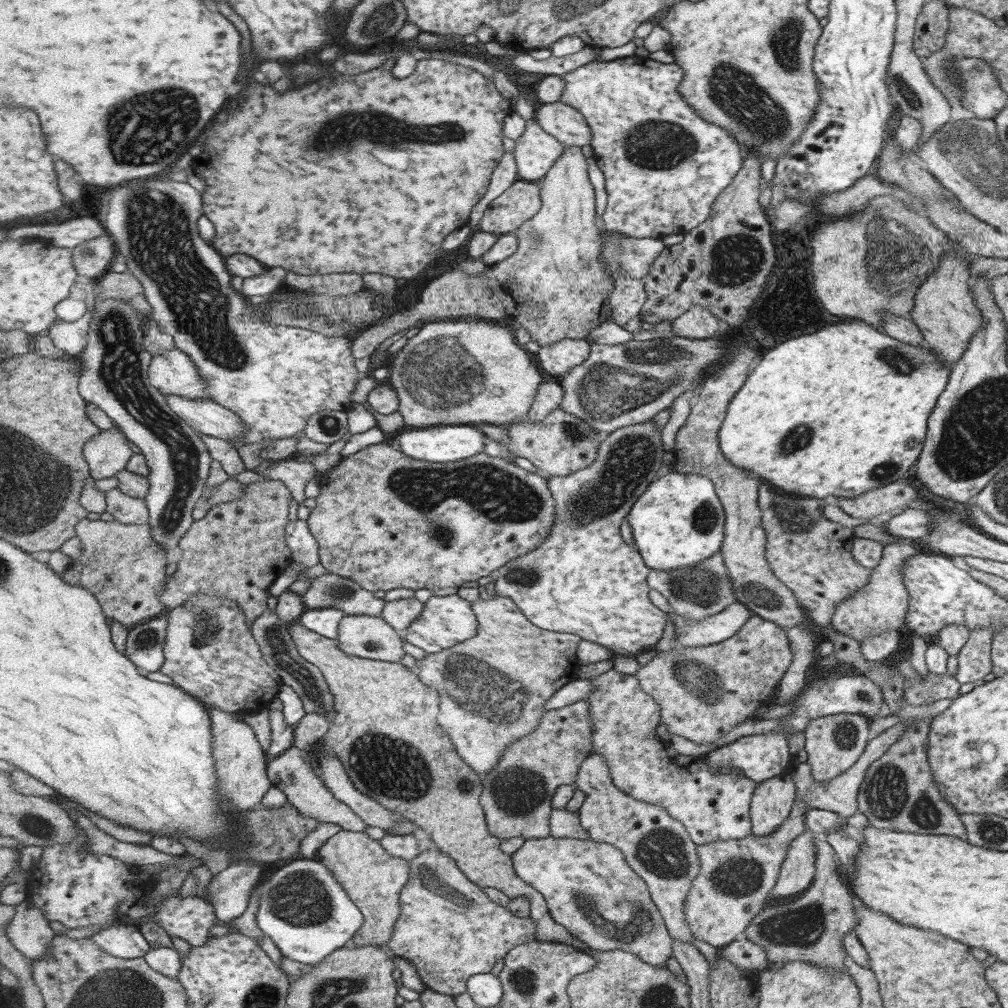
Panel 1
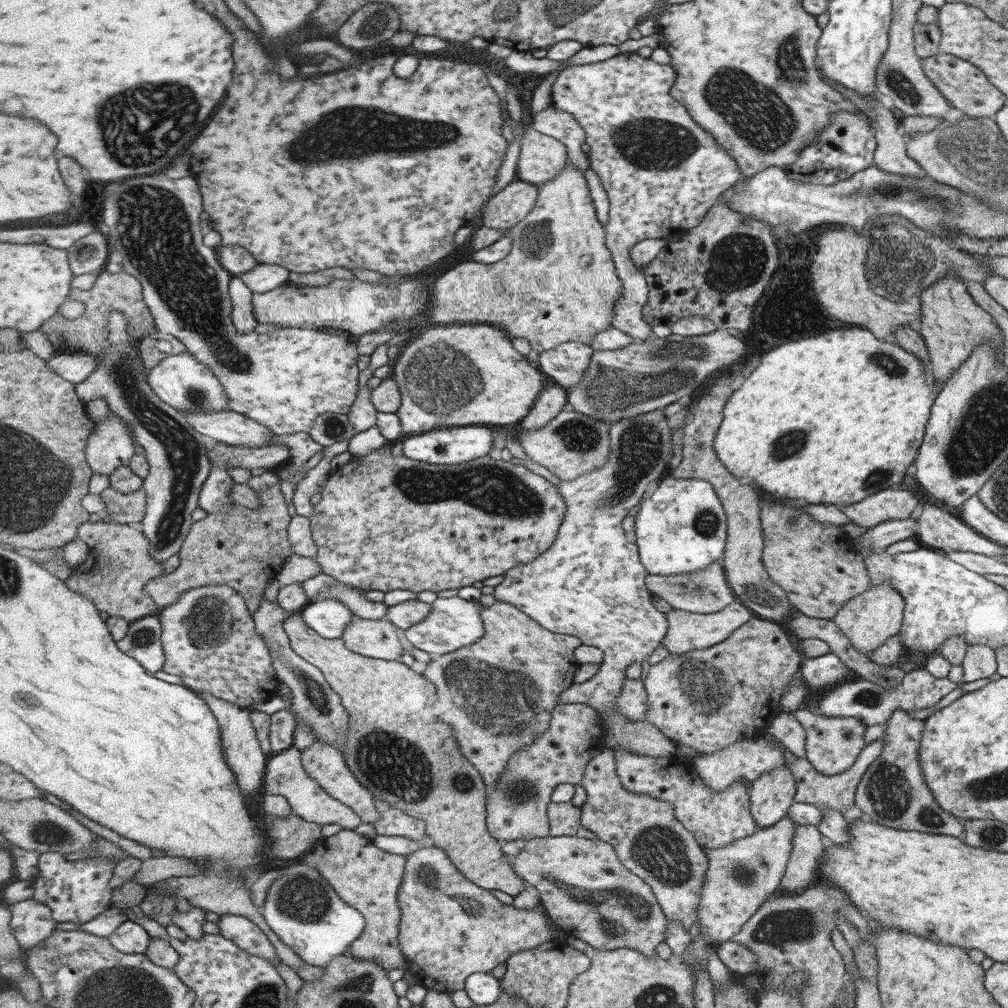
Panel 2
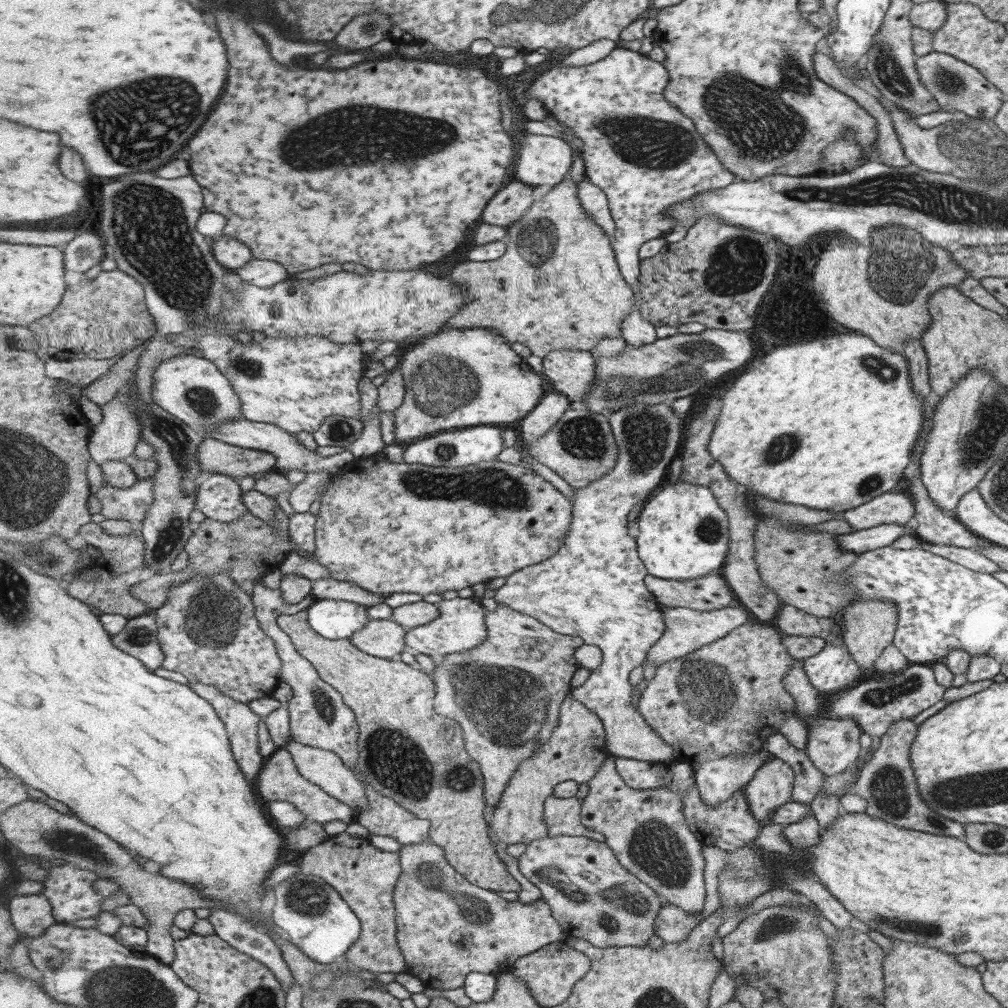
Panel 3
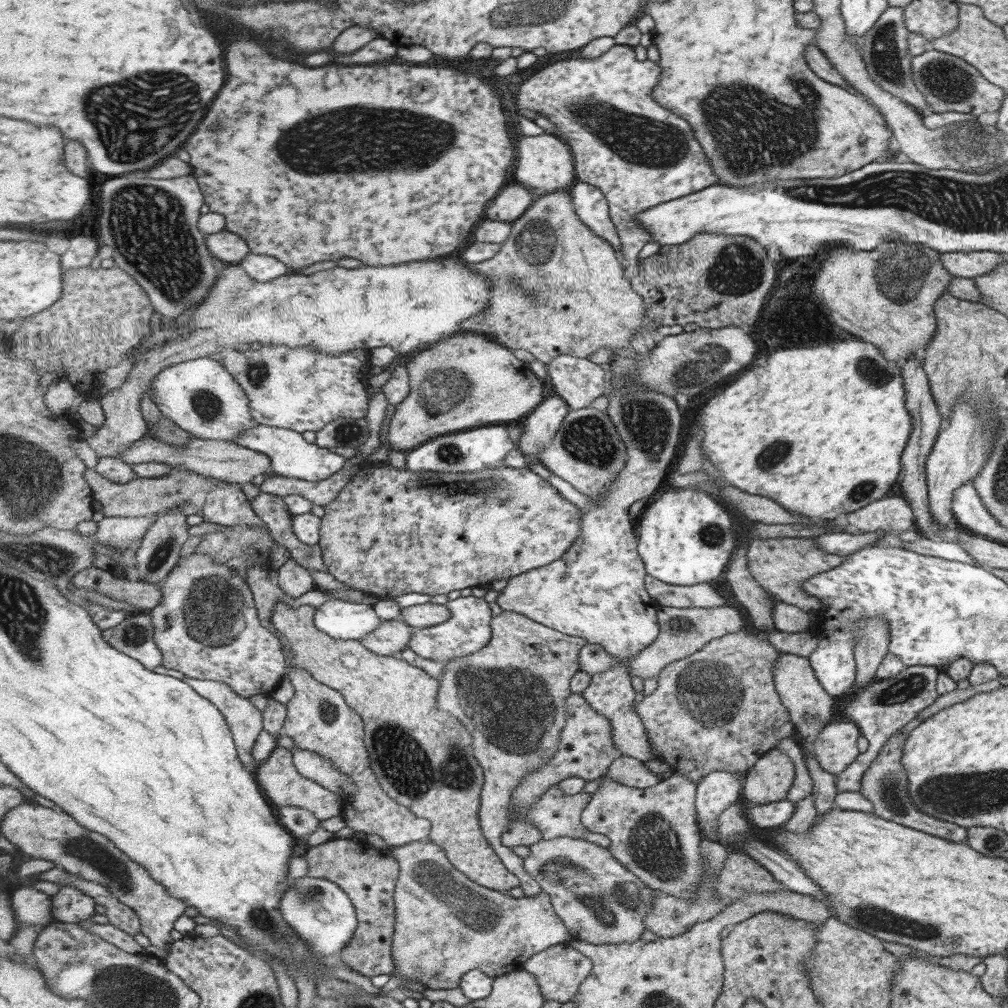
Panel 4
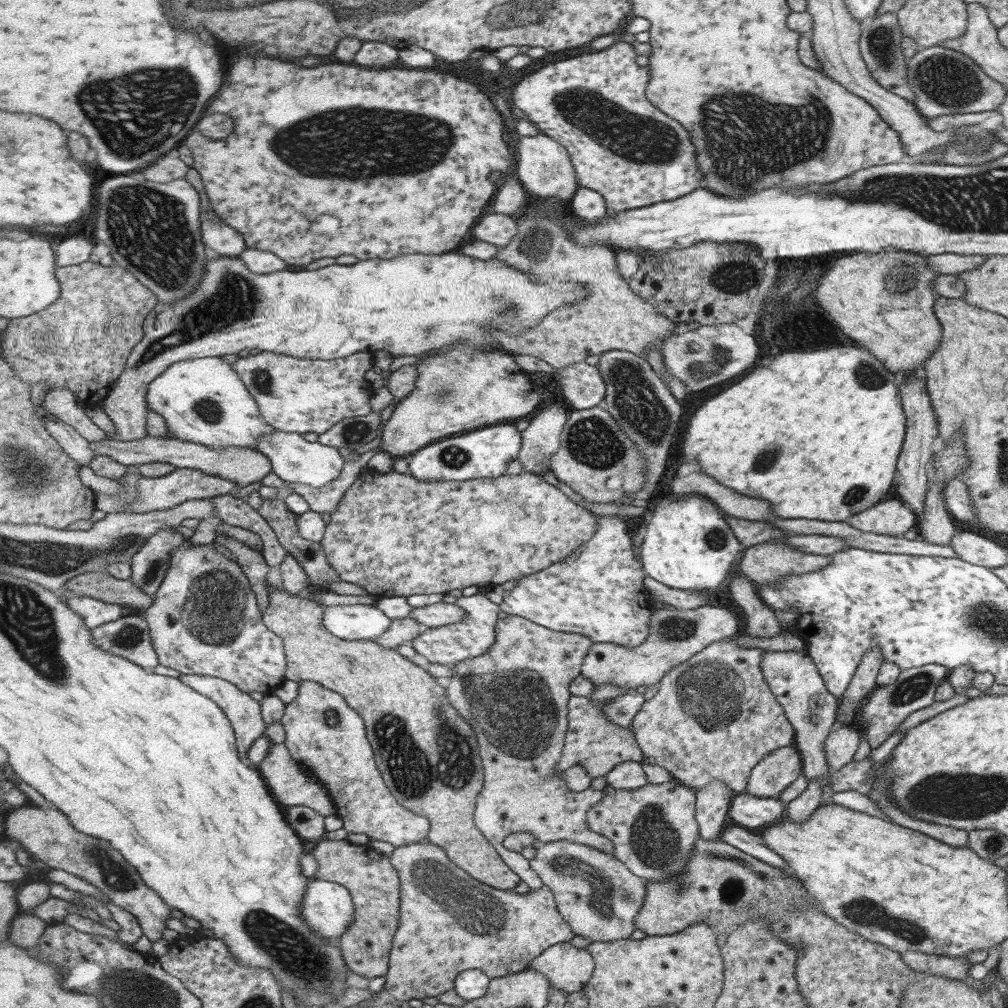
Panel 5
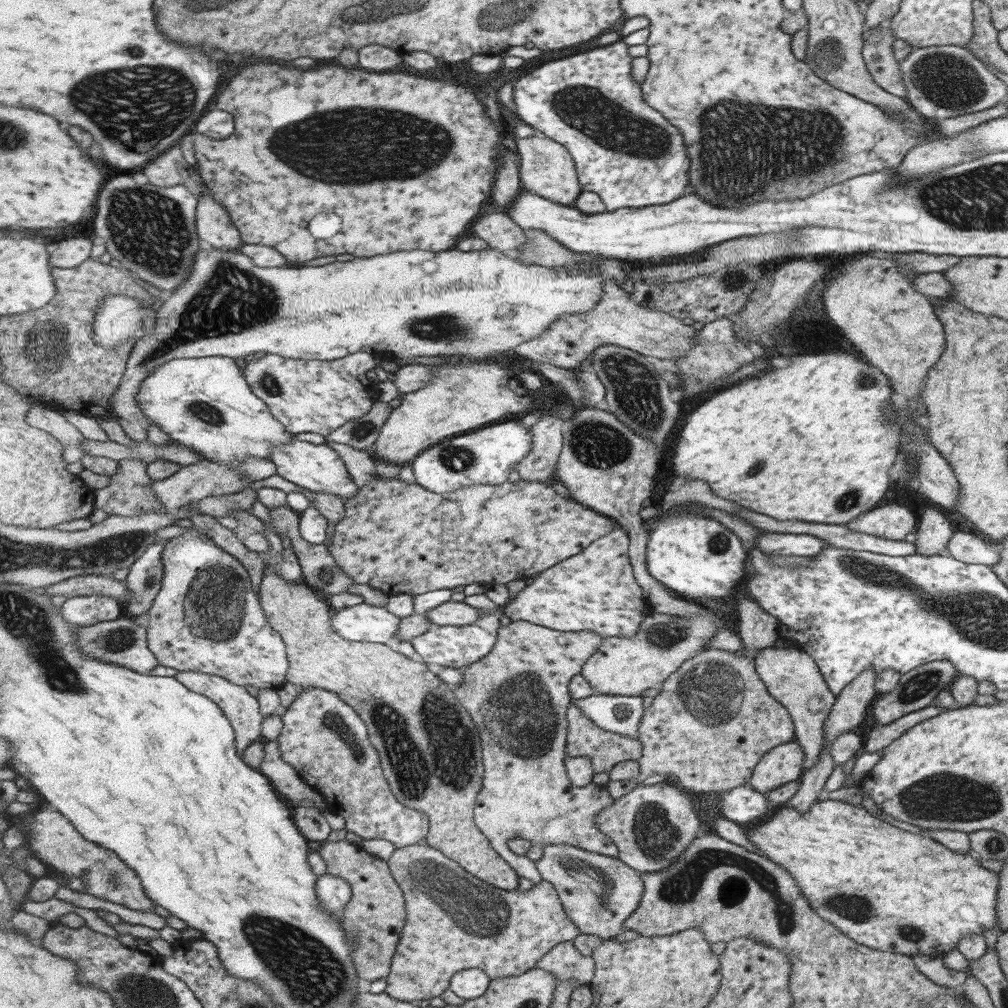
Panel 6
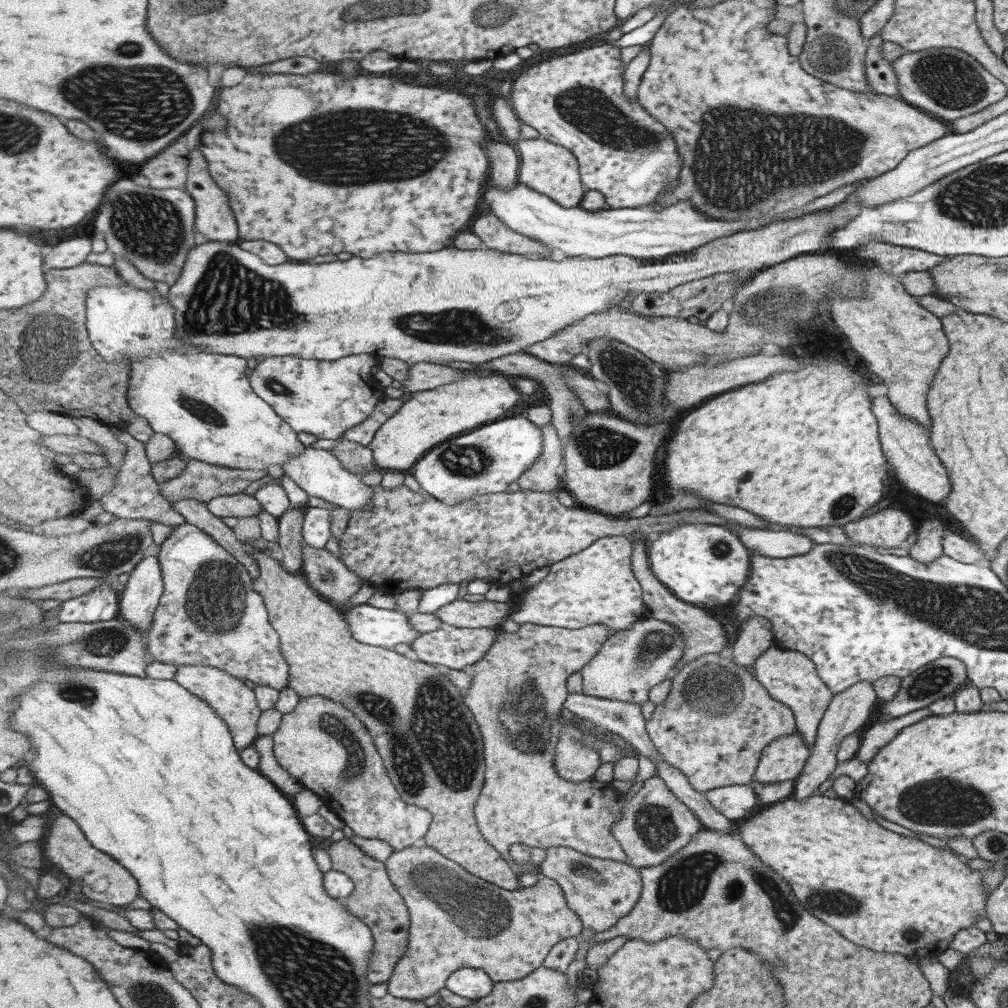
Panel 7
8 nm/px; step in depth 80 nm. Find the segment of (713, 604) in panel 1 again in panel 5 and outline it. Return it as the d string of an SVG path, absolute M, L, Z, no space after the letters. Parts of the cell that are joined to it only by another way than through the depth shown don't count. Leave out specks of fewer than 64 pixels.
M651 576L646 578L646 587L650 589L655 600L663 601L677 609L696 609L709 604L709 596L704 590L679 590L671 588L653 579Z

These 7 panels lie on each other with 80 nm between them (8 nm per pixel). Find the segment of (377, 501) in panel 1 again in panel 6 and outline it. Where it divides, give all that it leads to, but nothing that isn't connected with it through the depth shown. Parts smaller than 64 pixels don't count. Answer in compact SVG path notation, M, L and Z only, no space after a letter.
M374 478L371 482L363 485L362 490L354 498L345 501L345 517L335 525L332 544L329 546L332 555L336 558L336 563L343 569L349 578L353 578L356 584L367 584L373 588L382 590L390 597L401 594L411 593L415 595L433 592L434 590L452 589L457 586L467 586L475 583L494 583L506 584L512 580L528 580L530 577L537 576L548 568L570 559L572 556L579 555L586 550L590 544L603 538L606 534L613 532L616 528L622 528L622 524L614 518L606 517L597 513L571 497L563 497L555 492L552 484L539 483L533 481L518 480L517 483L507 482L503 484L479 484L471 488L462 488L459 492L446 492L446 494L437 494L432 490L427 490L419 483L404 483L399 478L383 480Z

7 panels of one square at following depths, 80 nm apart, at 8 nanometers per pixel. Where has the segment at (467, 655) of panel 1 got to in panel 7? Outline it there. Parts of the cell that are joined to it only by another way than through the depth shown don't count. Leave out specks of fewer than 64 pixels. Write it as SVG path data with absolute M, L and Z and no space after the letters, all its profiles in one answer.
M519 623L517 632L500 629L498 639L490 651L474 664L475 676L470 688L464 692L464 700L474 713L474 718L482 729L485 752L487 754L487 774L483 796L477 804L478 825L486 839L504 856L520 874L538 873L540 868L532 861L517 864L510 855L514 844L526 844L532 848L571 847L589 856L619 862L628 861L627 853L612 831L612 826L621 820L628 802L623 793L617 793L611 782L601 782L596 778L582 783L567 780L558 772L555 759L562 734L570 732L561 721L561 711L570 695L568 680L574 672L579 672L598 655L602 646L614 631L596 624L590 627L570 629L541 626L540 624Z

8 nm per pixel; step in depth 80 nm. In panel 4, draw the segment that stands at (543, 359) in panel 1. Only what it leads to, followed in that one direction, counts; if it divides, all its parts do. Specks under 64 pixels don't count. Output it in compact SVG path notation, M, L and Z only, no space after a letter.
M560 354L545 364L557 395L564 398L571 410L591 406L599 396L608 393L607 413L616 424L619 436L627 446L627 467L604 494L591 497L593 506L583 512L582 536L559 560L547 566L515 576L499 592L498 606L518 612L571 636L580 636L591 644L602 644L616 660L607 672L596 674L582 695L614 728L614 739L624 756L639 760L658 759L658 752L648 739L641 718L637 716L634 698L638 692L631 684L630 658L637 656L660 635L658 621L660 602L646 588L646 564L638 551L639 537L633 531L629 510L653 496L667 476L667 468L675 458L681 440L683 414L675 398L654 391L632 378L638 360L614 355L608 367L587 358Z

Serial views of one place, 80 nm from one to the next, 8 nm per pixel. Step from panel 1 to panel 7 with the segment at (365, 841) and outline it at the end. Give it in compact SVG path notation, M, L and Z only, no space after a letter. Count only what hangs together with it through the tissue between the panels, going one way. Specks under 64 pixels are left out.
M349 838L332 843L329 848L334 865L333 869L346 872L355 883L353 894L345 901L346 907L369 925L375 938L375 951L371 953L371 964L368 968L367 980L372 985L390 983L394 970L403 959L410 944L410 909L404 896L390 879L386 863L375 860Z

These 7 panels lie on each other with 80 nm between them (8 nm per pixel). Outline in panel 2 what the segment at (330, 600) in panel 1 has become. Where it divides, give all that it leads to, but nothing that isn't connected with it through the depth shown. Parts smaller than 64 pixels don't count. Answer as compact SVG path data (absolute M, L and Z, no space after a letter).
M337 582L337 585L326 588L326 592L322 592L319 598L312 601L322 601L325 599L342 600L352 611L361 618L367 620L386 619L390 606L384 602L371 602L365 595L364 591L359 588L345 585Z

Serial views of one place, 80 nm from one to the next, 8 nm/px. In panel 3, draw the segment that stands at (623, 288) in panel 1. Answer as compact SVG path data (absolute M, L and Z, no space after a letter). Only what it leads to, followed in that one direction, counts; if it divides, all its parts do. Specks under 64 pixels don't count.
M623 47L614 48L606 57L600 59L594 63L583 65L583 66L562 66L557 65L551 67L548 71L545 71L543 74L539 75L529 86L529 90L527 91L527 95L529 95L529 99L541 99L542 104L548 110L548 113L552 114L557 120L564 122L578 138L582 140L582 150L580 151L581 158L584 160L585 165L585 174L593 184L599 186L605 191L605 194L608 196L610 202L610 209L617 223L617 233L615 235L610 236L610 241L614 245L615 254L618 257L618 263L620 268L622 269L622 275L625 277L625 280L634 288L636 294L636 306L631 311L631 314L627 315L627 318L624 320L622 324L623 329L623 337L626 342L630 344L632 347L641 347L646 344L653 344L657 338L657 332L655 332L655 326L653 323L645 320L642 315L642 290L643 284L641 283L642 278L642 261L640 258L640 249L642 246L651 240L656 240L659 238L666 237L671 229L676 225L676 218L672 218L670 214L668 214L670 208L677 203L687 203L689 200L695 200L697 196L701 196L701 194L706 194L707 191L713 191L718 188L723 188L733 184L737 181L736 176L733 172L726 169L726 165L723 166L721 162L719 162L719 158L709 150L709 146L703 142L703 138L701 138L701 134L697 132L697 128L695 128L695 124L693 124L693 120L689 120L686 113L681 112L677 107L671 105L666 98L666 88L670 84L670 71L666 67L666 65L662 62L656 62L655 60L651 60L651 58L645 56L645 54L638 51L628 50Z

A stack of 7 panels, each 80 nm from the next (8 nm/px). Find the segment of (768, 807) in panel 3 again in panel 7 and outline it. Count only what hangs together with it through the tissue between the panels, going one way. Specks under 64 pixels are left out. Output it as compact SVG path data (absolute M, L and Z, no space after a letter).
M797 732L773 740L762 751L761 761L754 772L753 781L771 784L797 779L810 751L811 748Z

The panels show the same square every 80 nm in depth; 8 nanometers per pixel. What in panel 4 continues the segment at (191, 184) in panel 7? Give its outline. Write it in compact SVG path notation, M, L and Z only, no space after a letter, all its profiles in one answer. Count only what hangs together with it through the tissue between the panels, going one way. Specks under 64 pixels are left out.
M221 230L221 232L208 235L206 240L210 252L217 259L227 263L240 264L251 253L247 242L229 230Z

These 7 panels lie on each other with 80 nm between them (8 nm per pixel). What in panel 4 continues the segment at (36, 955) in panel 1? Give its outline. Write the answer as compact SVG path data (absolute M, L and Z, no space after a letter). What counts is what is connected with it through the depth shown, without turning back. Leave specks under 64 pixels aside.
M32 885L21 886L12 895L18 924L29 924L29 926L41 928L51 925L53 916L49 914L49 906L52 901L53 896L49 892L40 891Z

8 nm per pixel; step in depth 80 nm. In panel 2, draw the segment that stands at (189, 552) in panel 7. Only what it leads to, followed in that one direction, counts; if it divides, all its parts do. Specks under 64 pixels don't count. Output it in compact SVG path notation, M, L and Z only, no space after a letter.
M223 584L186 590L177 603L162 607L157 616L162 621L162 643L166 652L166 663L162 670L178 675L187 688L198 694L211 693L240 707L249 707L277 696L283 682L274 668L270 646L260 635L246 598L234 588Z

